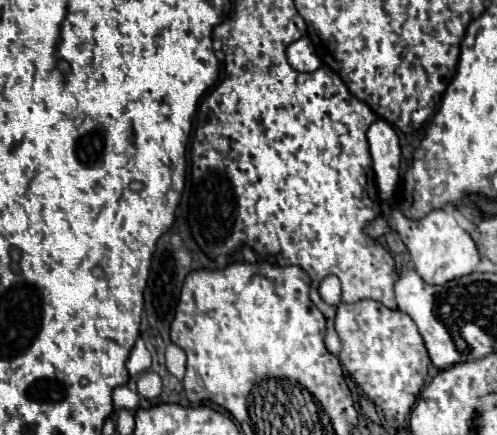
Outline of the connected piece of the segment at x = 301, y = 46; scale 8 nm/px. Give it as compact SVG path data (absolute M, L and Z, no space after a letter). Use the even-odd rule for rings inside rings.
M307 36L287 48L287 58L297 72L315 72L321 66L321 60L315 54L315 48Z

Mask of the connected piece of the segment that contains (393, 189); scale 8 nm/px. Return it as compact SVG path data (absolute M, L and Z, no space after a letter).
M379 118L367 130L369 152L373 158L373 170L381 202L388 202L397 192L400 182L401 145L393 126Z

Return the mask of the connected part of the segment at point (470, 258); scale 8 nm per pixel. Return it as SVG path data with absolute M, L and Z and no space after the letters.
M433 210L427 216L413 220L403 242L411 252L415 270L427 284L445 284L449 280L471 274L477 270L481 262L481 258L477 256L475 242L469 236L469 232L463 230L453 218L453 214L447 214L445 210Z

